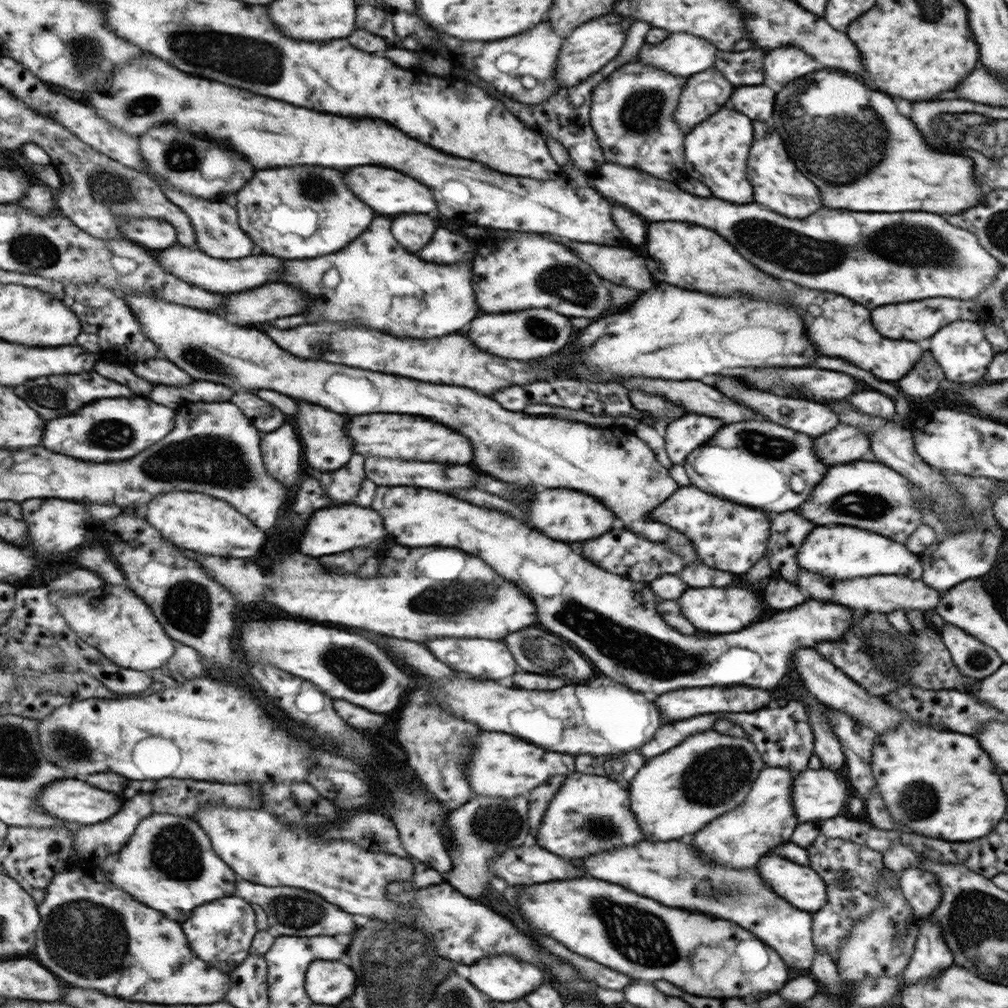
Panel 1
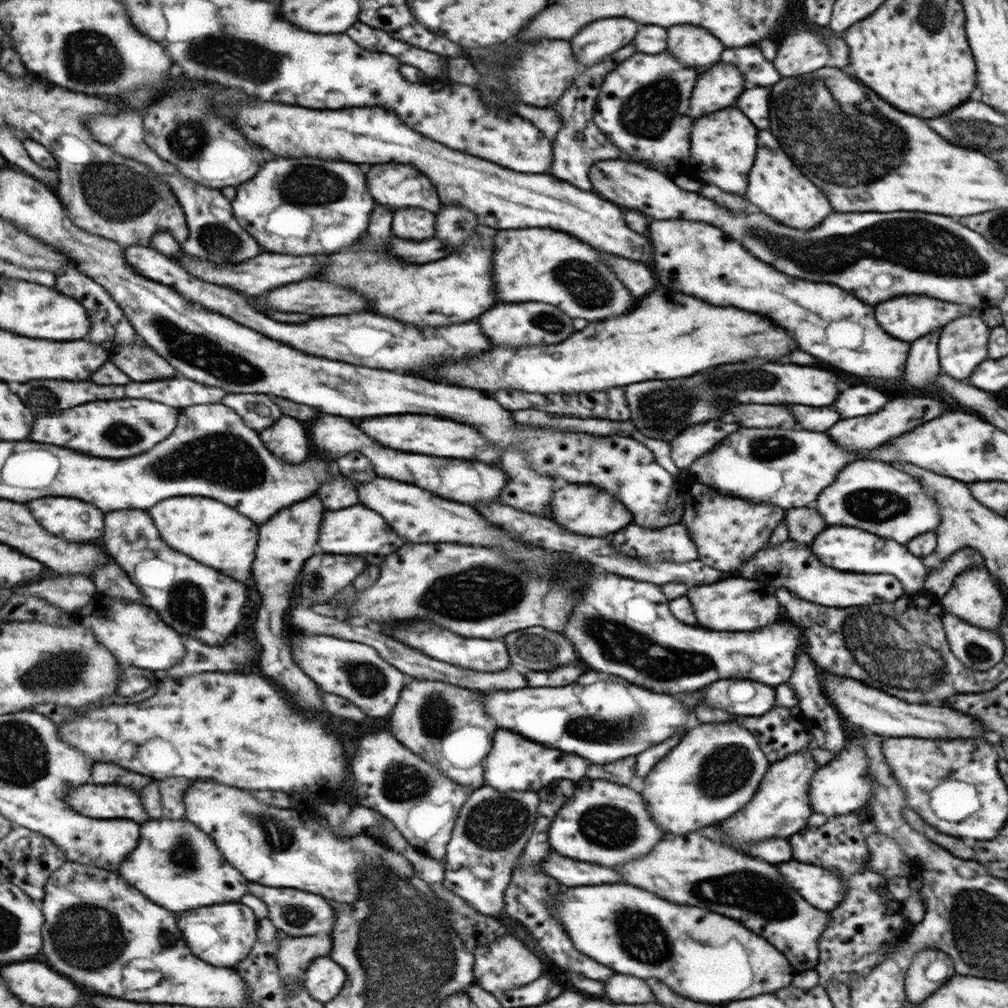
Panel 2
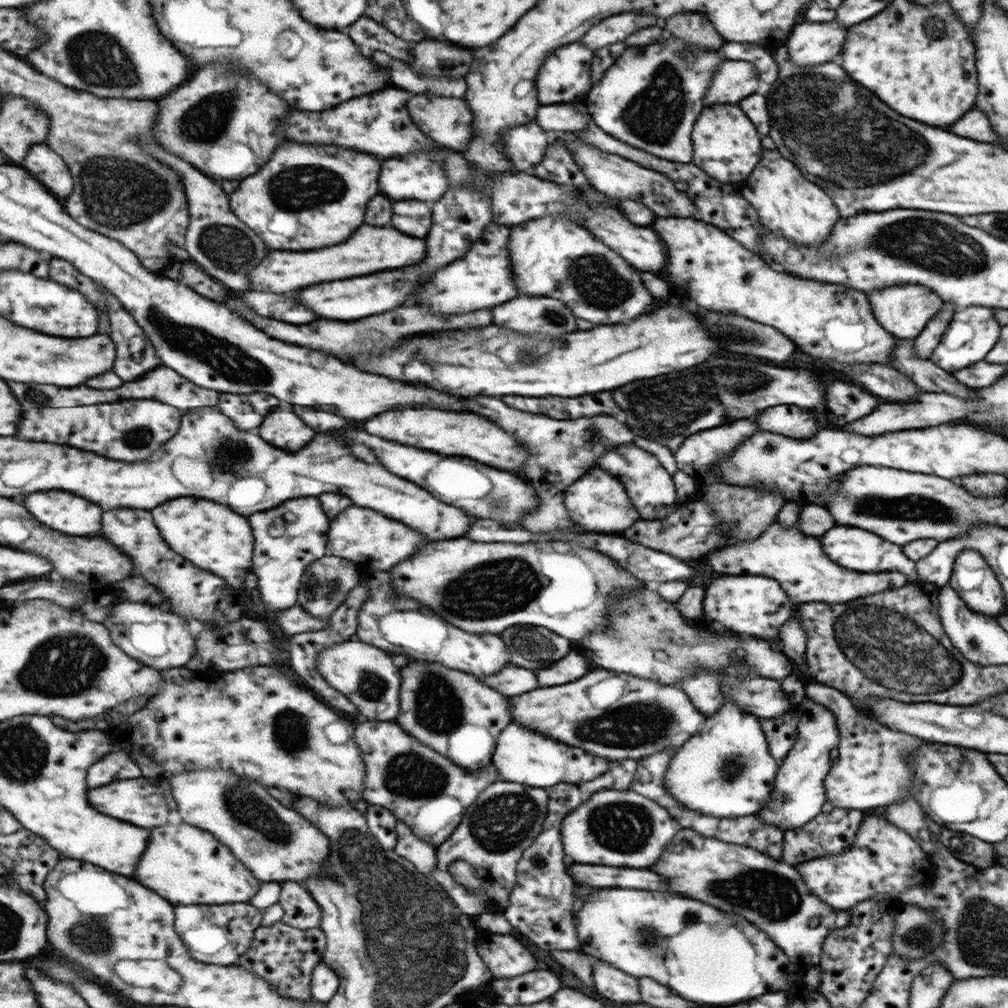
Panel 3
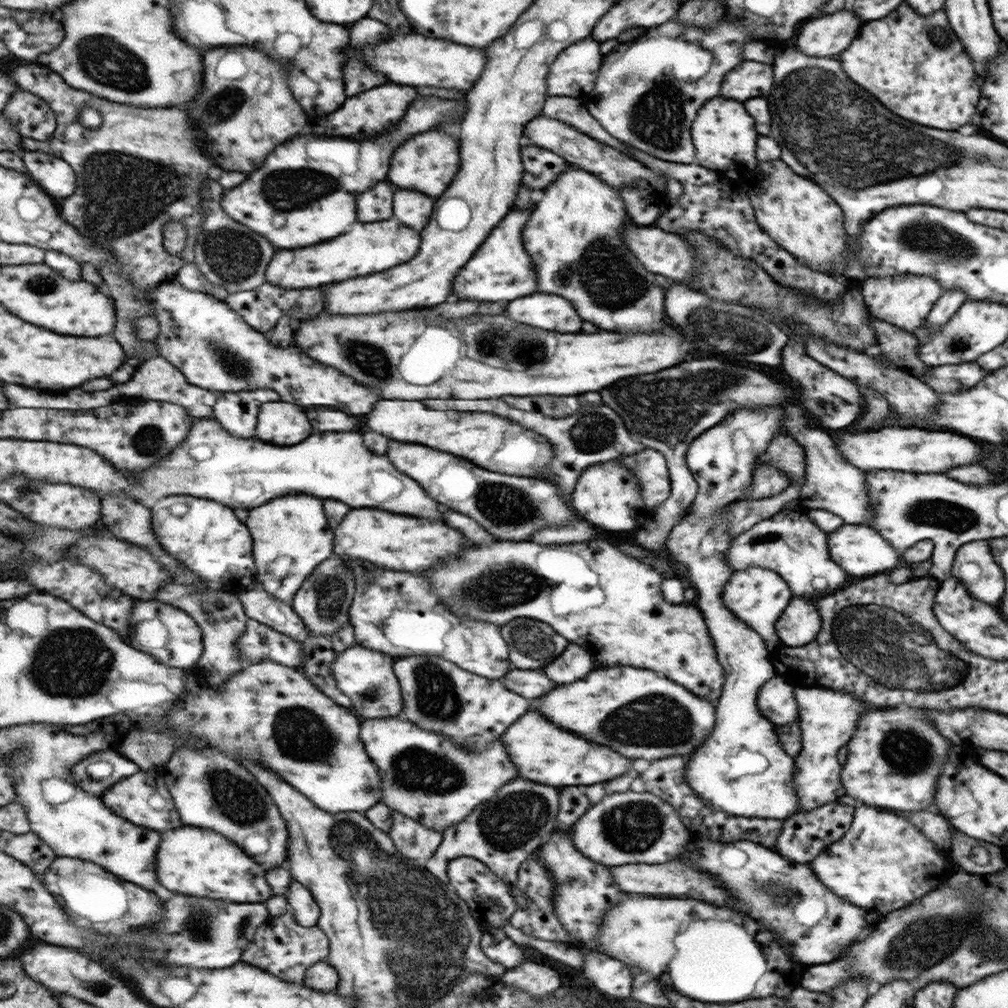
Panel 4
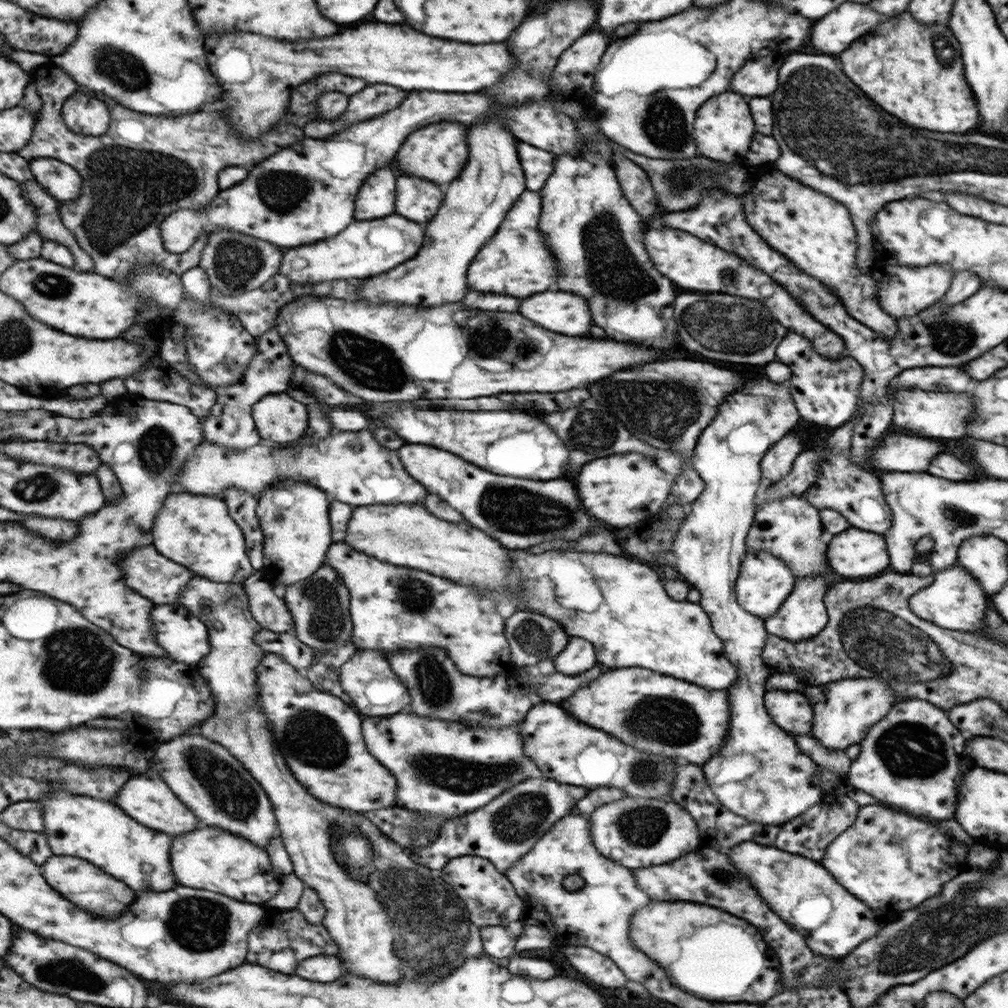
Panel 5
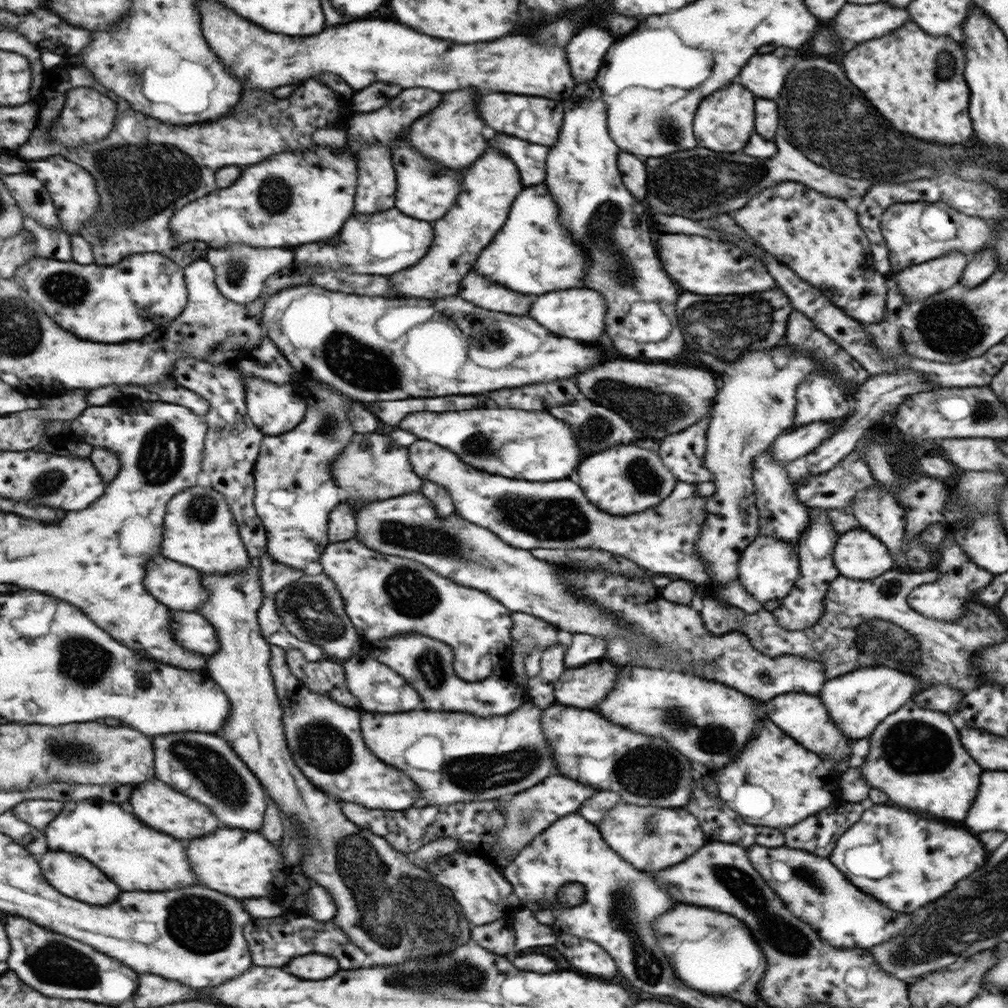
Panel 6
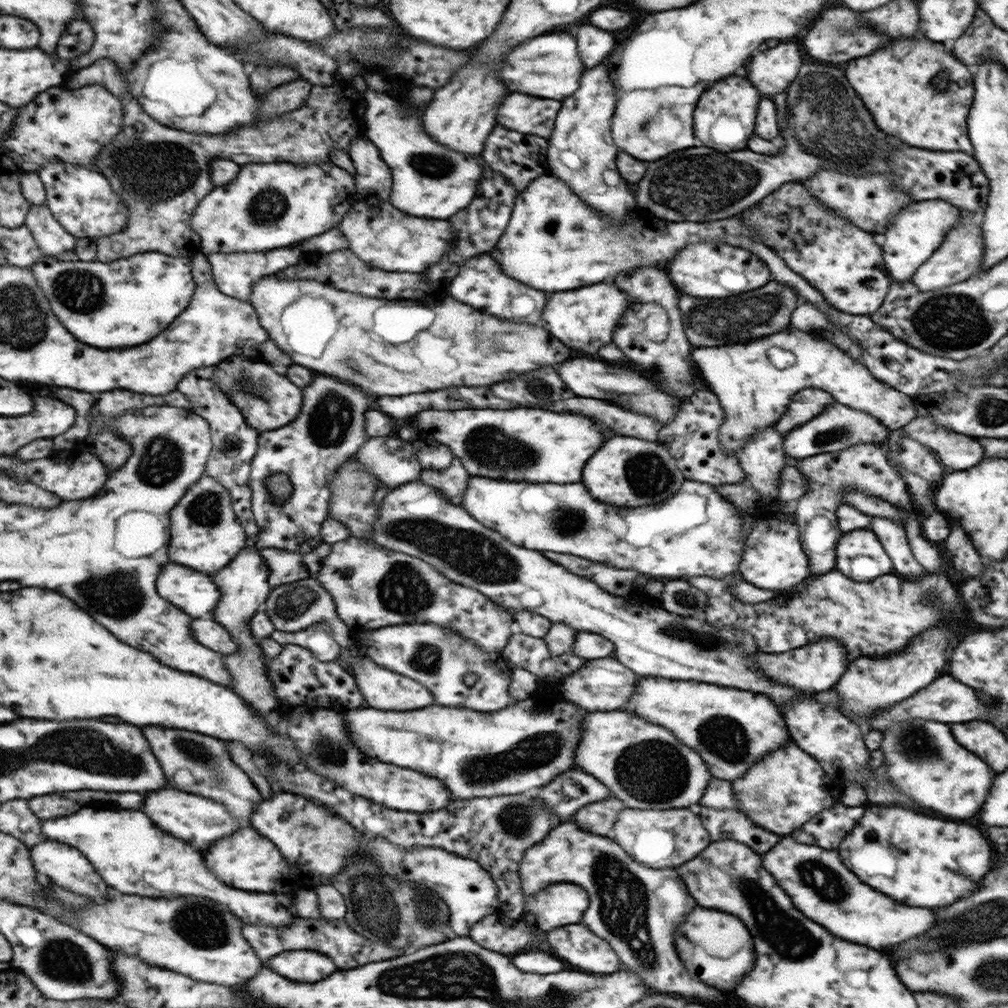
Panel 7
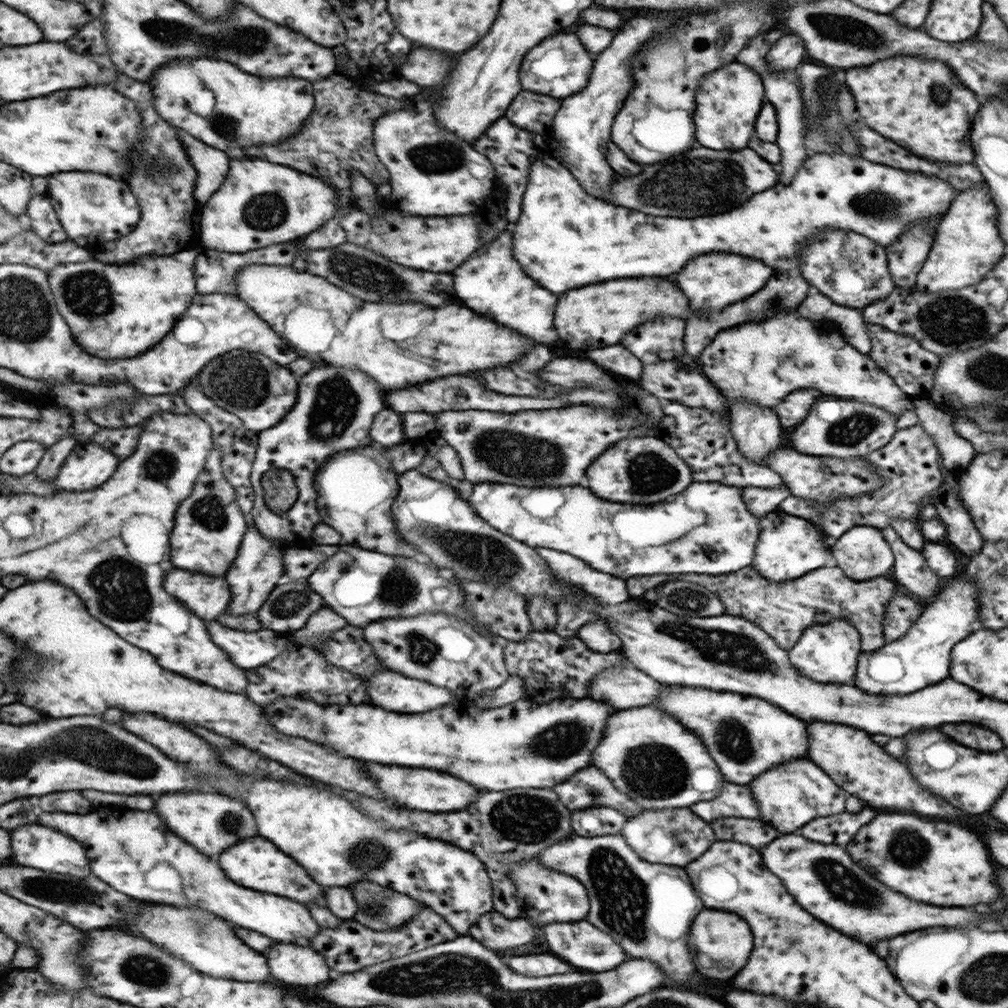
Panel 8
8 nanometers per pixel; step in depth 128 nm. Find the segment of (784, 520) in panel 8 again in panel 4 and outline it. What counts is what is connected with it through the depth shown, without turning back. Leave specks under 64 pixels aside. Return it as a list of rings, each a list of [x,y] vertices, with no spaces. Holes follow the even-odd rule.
[[[750,566],[745,570],[732,572],[731,578],[727,579],[726,587],[722,590],[721,599],[722,604],[725,604],[730,612],[762,637],[766,649],[771,653],[782,646],[779,636],[776,635],[775,624],[790,604],[792,597],[790,586],[776,572]]]

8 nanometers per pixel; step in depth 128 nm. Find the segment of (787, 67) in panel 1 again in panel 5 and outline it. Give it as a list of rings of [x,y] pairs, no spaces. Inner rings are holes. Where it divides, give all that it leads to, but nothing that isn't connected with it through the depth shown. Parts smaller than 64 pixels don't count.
[[[843,2],[839,8],[835,8],[835,12],[829,12],[817,20],[809,46],[823,54],[837,54],[845,50],[853,40],[867,34],[879,20],[881,16],[871,12],[867,6]]]

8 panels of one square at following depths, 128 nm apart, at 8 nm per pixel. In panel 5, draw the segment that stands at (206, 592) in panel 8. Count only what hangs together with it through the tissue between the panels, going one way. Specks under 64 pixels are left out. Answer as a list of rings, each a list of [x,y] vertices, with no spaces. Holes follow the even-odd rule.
[[[153,544],[133,549],[133,552],[129,551],[120,562],[120,567],[124,570],[124,577],[127,579],[125,585],[151,599],[155,605],[180,603],[181,593],[194,579],[189,568],[161,556]]]

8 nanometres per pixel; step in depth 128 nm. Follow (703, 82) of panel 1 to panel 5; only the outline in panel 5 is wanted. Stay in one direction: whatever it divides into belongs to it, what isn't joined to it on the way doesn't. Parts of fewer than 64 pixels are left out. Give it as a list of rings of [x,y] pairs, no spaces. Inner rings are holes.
[[[777,52],[746,61],[735,80],[731,80],[731,90],[743,96],[761,97],[771,94],[777,88],[777,66],[783,62],[783,56]]]

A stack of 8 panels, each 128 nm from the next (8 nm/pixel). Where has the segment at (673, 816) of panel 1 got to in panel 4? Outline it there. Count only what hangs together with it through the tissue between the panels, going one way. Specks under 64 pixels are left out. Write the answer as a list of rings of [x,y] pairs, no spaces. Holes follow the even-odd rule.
[[[771,406],[771,408],[765,408],[765,410],[763,410],[763,408],[757,408],[757,410],[740,408],[739,410],[734,410],[729,416],[726,416],[726,418],[719,422],[719,424],[701,432],[701,434],[699,434],[699,436],[697,436],[697,438],[689,444],[689,447],[684,454],[684,459],[689,472],[691,472],[693,478],[695,479],[698,489],[693,502],[690,504],[686,517],[683,518],[681,522],[677,522],[677,524],[675,524],[675,526],[673,526],[670,530],[668,537],[666,538],[665,547],[667,548],[667,552],[669,552],[668,556],[671,556],[673,561],[677,562],[677,564],[681,564],[681,566],[689,572],[689,580],[693,582],[693,588],[697,590],[697,606],[695,607],[701,610],[700,613],[705,621],[707,632],[712,638],[714,649],[716,650],[716,658],[725,671],[725,680],[723,681],[719,698],[714,703],[715,716],[713,730],[711,730],[710,734],[706,736],[706,739],[697,748],[694,748],[694,751],[690,752],[690,755],[685,756],[687,758],[684,768],[685,783],[687,783],[687,787],[689,787],[689,789],[691,789],[697,797],[703,799],[707,805],[715,806],[715,808],[719,808],[719,810],[723,810],[723,812],[727,812],[727,814],[731,816],[761,819],[771,818],[771,820],[783,821],[799,811],[797,795],[795,795],[795,789],[793,789],[793,783],[791,783],[792,770],[794,769],[794,757],[791,757],[783,752],[783,749],[779,746],[777,735],[774,731],[774,725],[762,715],[761,710],[757,705],[758,688],[763,686],[766,680],[769,680],[775,674],[774,665],[770,663],[770,652],[766,649],[766,644],[764,643],[762,637],[754,630],[751,630],[742,620],[739,620],[733,612],[730,612],[730,609],[727,609],[725,604],[722,604],[721,599],[722,590],[726,587],[727,579],[731,578],[733,572],[733,570],[728,567],[728,564],[726,564],[726,550],[727,547],[730,547],[731,542],[733,542],[733,538],[735,538],[735,536],[732,536],[730,532],[727,532],[726,526],[724,526],[724,519],[721,519],[722,514],[726,511],[726,508],[729,507],[730,503],[741,500],[742,494],[747,490],[751,482],[753,482],[753,472],[754,468],[757,466],[756,460],[758,454],[765,452],[767,444],[771,444],[771,440],[781,433],[780,426],[777,426],[777,422],[780,421],[779,416],[782,416],[781,408],[779,408],[779,406]]]

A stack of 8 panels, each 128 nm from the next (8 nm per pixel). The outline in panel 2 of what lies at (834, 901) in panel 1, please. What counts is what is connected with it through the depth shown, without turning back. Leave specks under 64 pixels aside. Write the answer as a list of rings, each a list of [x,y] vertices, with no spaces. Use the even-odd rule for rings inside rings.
[[[848,813],[829,817],[823,826],[815,829],[804,827],[786,839],[793,861],[819,865],[838,874],[844,882],[842,902],[828,911],[831,922],[818,936],[818,962],[813,969],[818,974],[819,986],[823,988],[835,981],[848,988],[849,973],[860,977],[869,974],[879,964],[876,960],[883,958],[882,948],[907,927],[899,911],[901,902],[891,897],[886,880],[866,867],[867,846],[860,826],[859,818]]]

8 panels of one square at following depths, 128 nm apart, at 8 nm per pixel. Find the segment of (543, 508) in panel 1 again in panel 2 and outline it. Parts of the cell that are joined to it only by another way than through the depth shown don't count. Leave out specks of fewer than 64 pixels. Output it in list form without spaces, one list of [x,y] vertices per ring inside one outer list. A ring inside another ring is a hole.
[[[567,484],[551,494],[551,514],[557,526],[581,536],[603,536],[612,534],[632,522],[633,516],[614,496],[591,486]]]

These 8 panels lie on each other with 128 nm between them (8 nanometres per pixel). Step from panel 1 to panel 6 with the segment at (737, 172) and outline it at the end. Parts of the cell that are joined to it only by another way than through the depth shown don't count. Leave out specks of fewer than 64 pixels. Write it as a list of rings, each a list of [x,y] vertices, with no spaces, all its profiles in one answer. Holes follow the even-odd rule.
[[[735,81],[735,84],[706,96],[703,104],[698,104],[699,112],[694,112],[695,140],[699,140],[699,146],[713,152],[741,150],[753,132],[753,100],[756,99],[753,95],[753,92]]]

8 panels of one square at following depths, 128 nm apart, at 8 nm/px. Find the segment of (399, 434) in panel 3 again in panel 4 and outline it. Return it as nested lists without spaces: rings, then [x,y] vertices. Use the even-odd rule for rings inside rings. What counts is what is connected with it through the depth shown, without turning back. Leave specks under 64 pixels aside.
[[[379,400],[379,404],[375,404],[375,412],[367,416],[365,426],[391,440],[425,444],[433,450],[441,448],[441,452],[468,461],[473,460],[473,463],[484,469],[509,476],[535,477],[554,456],[551,446],[543,440],[543,436],[535,436],[535,432],[519,428],[519,424],[513,424],[505,418],[485,412],[437,412],[427,408],[423,410],[423,404],[417,400]]]

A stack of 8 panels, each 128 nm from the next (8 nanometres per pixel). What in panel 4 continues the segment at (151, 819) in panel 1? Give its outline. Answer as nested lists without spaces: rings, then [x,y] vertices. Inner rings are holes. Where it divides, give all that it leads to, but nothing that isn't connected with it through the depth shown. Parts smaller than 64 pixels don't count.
[[[187,825],[163,834],[156,873],[159,884],[179,894],[239,903],[265,903],[273,894],[271,885],[267,884],[265,870],[262,864],[257,864],[253,857],[247,856],[233,840],[219,832]]]

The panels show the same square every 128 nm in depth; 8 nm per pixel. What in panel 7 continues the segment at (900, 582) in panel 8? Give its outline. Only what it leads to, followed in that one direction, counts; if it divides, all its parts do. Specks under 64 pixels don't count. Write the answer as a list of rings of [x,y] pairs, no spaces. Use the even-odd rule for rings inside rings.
[[[871,517],[869,528],[883,540],[883,548],[887,548],[887,556],[893,566],[893,574],[903,576],[906,579],[913,579],[927,574],[927,571],[914,561],[913,555],[905,540],[904,525],[899,521],[885,517]]]

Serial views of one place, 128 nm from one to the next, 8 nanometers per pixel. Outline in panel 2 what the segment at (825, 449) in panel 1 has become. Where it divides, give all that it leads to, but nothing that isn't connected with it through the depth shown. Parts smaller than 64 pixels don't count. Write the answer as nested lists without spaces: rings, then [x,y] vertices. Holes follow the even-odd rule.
[[[893,398],[893,400],[888,400],[887,404],[877,412],[867,414],[867,416],[839,420],[839,424],[829,428],[827,436],[831,437],[831,440],[835,440],[835,445],[839,445],[841,449],[849,453],[868,454],[879,445],[901,437],[907,430],[910,431],[915,426],[934,419],[943,410],[945,410],[945,404],[941,404],[939,400],[931,400],[931,398],[905,398],[905,400]]]

